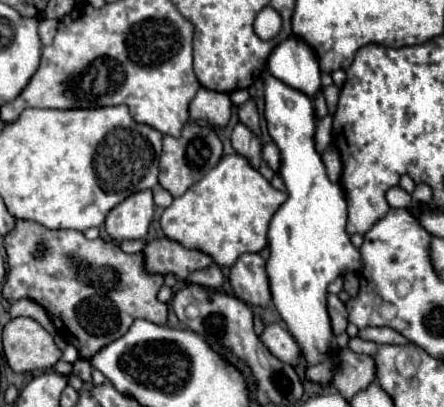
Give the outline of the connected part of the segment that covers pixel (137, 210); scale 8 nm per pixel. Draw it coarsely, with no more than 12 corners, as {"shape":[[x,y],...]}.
{"shape":[[138,191],[106,217],[114,241],[146,239],[152,191]]}

